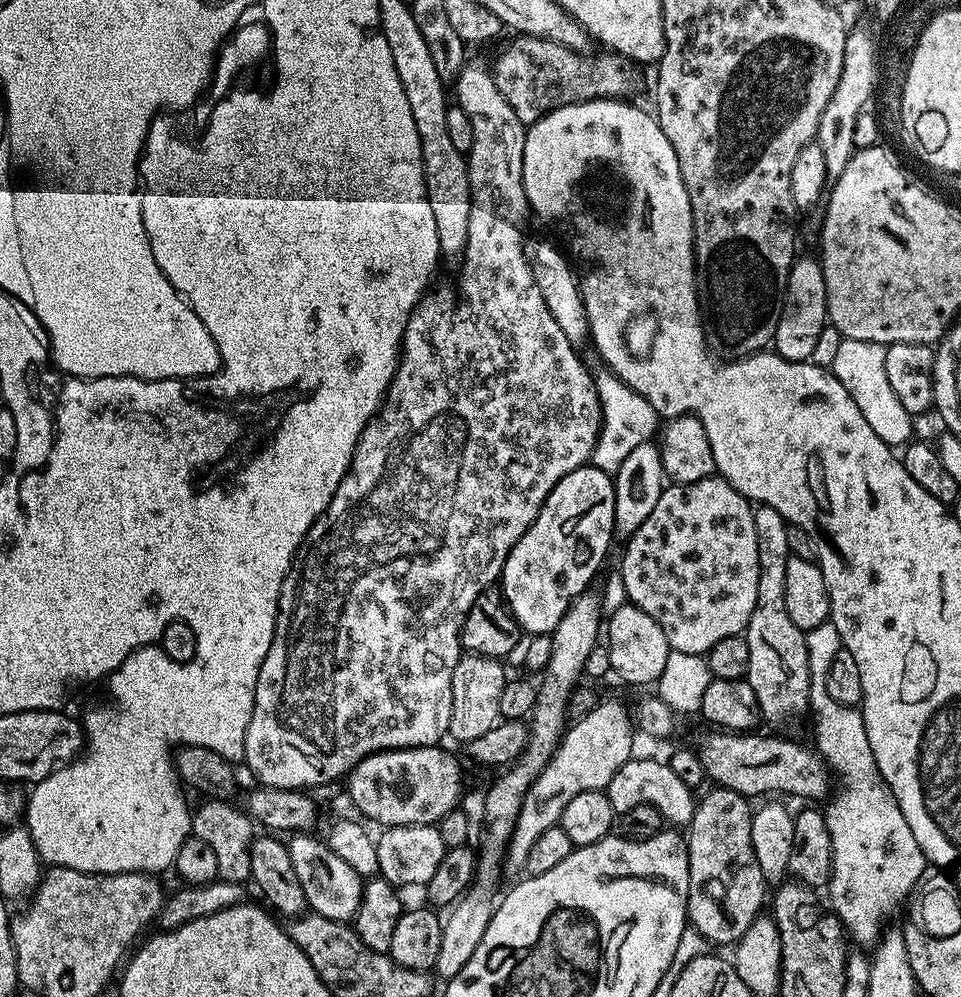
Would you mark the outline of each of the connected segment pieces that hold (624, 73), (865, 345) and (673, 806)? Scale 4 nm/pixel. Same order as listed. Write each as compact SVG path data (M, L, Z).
M517 35L512 39L497 56L492 73L499 93L525 126L564 105L629 97L627 95L636 86L637 69L624 56L613 52L592 56L593 53L570 51L560 43L533 36Z
M844 339L842 346L838 346L838 355L830 371L846 386L846 394L860 404L862 418L876 428L876 433L884 442L889 446L903 446L913 439L914 418L902 407L902 402L898 402L886 375L885 345Z
M680 748L669 758L668 764L660 760L627 760L618 774L610 778L606 791L613 813L622 814L626 810L634 810L634 806L649 804L664 815L665 821L672 823L673 820L680 824L676 826L687 826L698 803L693 790L705 779L699 751Z

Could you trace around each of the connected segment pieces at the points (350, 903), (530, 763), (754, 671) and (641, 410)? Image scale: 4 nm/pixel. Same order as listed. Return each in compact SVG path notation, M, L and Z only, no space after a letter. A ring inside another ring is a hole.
M296 834L287 841L290 850L290 862L294 862L294 870L298 873L298 883L306 894L309 909L322 914L331 920L352 922L356 919L356 911L362 902L364 880L343 858L338 858L334 850L328 848L323 839L316 834Z
M589 590L572 599L572 605L562 614L562 622L551 632L552 649L550 658L542 669L544 677L538 680L536 701L532 714L527 721L528 741L524 753L512 764L507 765L499 773L500 777L492 784L492 789L484 796L484 816L488 821L484 824L484 837L480 840L476 857L476 873L472 885L464 895L451 905L452 912L442 920L442 950L438 950L438 962L434 969L441 981L453 980L470 962L474 950L478 950L478 942L482 942L482 934L486 934L486 926L490 926L490 918L496 913L500 872L504 868L504 854L508 851L508 840L518 818L518 810L522 810L522 800L530 790L530 786L542 774L542 770L550 762L560 744L560 737L566 731L568 720L568 699L572 689L581 683L586 666L586 657L602 636L602 596L599 591Z
M760 504L754 511L754 535L758 538L758 602L746 629L750 658L748 685L758 698L761 717L780 724L791 716L809 711L808 695L812 679L806 654L806 634L786 614L786 562L792 555L786 532L789 523L769 504Z
M597 371L594 376L596 393L600 395L602 423L600 435L596 437L596 445L592 451L591 463L606 473L615 474L630 450L651 441L657 435L662 419L655 413L655 407L650 406L646 398L642 398L642 394L625 386L617 376L612 375L611 371L603 371L600 373Z

